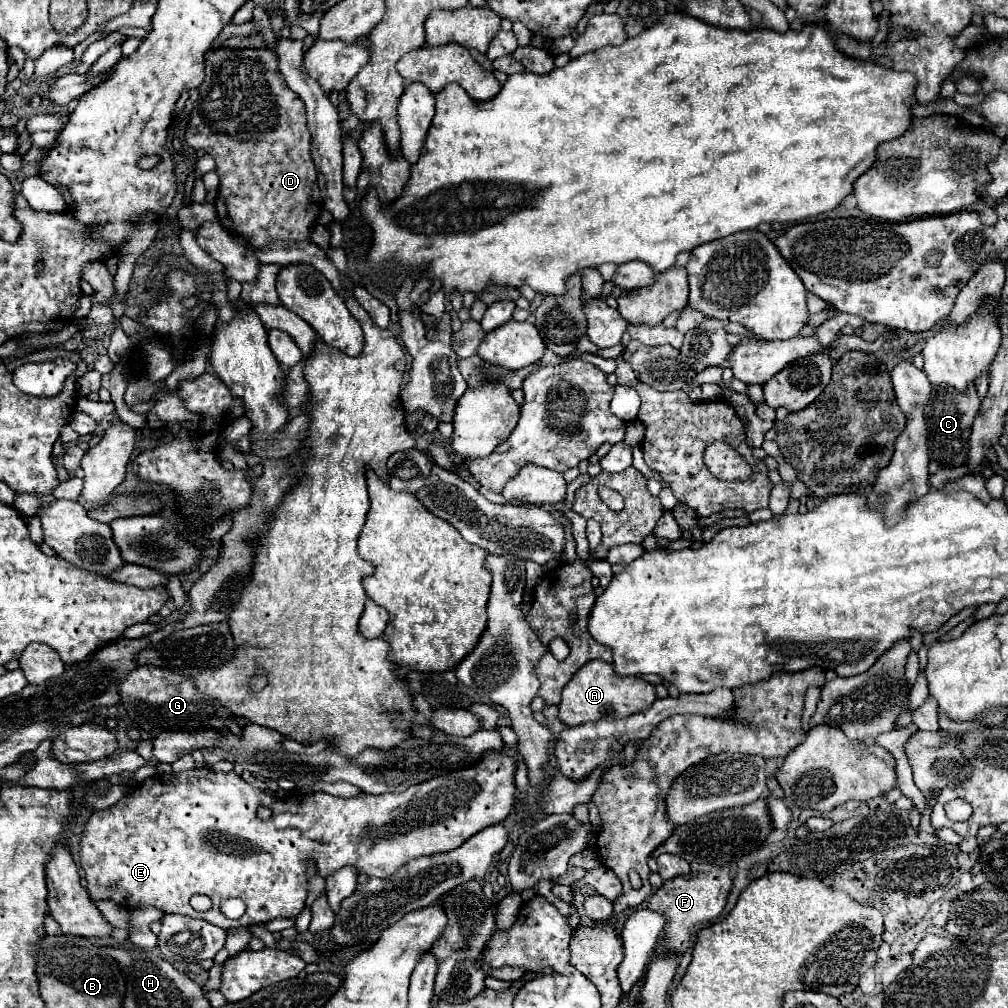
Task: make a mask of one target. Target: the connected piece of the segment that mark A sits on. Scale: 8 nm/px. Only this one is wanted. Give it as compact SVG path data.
M591 660L563 688L559 720L567 726L581 726L599 720L623 720L647 710L655 702L655 698L655 688L647 680L637 676L617 676L611 664L603 660Z

